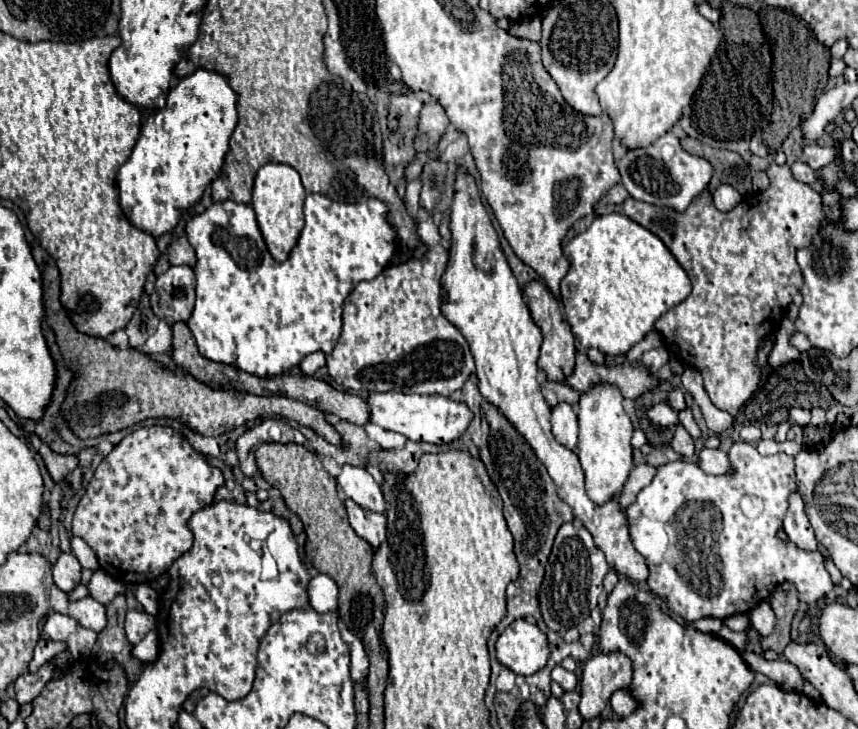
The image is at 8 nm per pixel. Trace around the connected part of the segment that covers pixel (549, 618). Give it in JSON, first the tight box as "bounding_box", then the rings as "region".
{"bounding_box":[537,524,609,632],"region":[[[563,524],[555,536],[555,544],[545,566],[545,576],[537,592],[541,616],[547,628],[553,632],[563,632],[567,630],[567,622],[569,628],[583,622],[589,616],[589,612],[597,606],[597,598],[603,590],[601,582],[607,572],[609,566],[605,562],[603,552],[595,546],[593,536],[585,528]]]}

